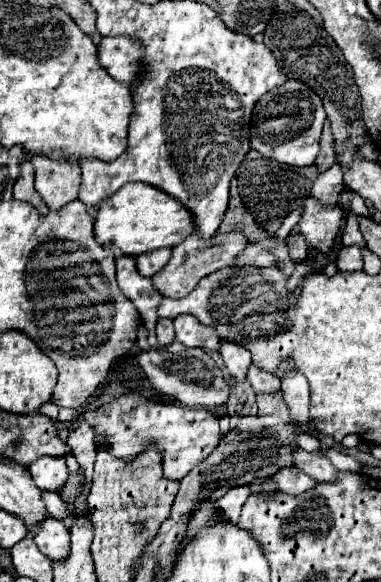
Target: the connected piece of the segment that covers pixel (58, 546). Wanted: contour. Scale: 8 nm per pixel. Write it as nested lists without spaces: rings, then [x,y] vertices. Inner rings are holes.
[[[45,514],[45,520],[33,526],[33,540],[39,550],[51,560],[65,558],[69,552],[69,530],[51,514]]]

